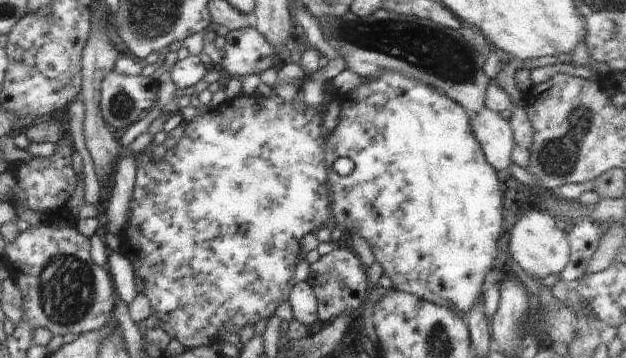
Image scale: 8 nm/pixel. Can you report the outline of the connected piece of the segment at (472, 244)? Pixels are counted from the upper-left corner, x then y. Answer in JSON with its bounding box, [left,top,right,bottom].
[324,71,509,318]

